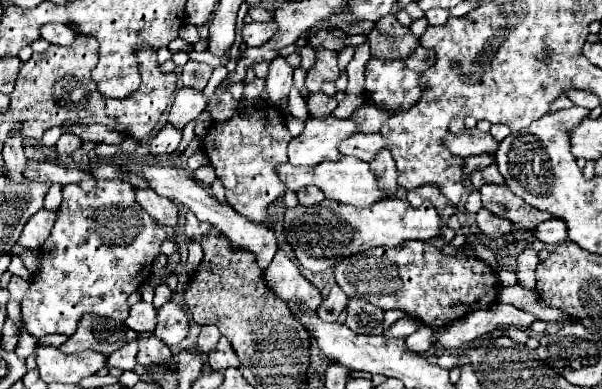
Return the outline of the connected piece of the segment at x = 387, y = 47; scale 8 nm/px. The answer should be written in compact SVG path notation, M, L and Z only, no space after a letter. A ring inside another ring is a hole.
M383 17L367 35L371 43L371 59L403 59L419 41L395 17Z

